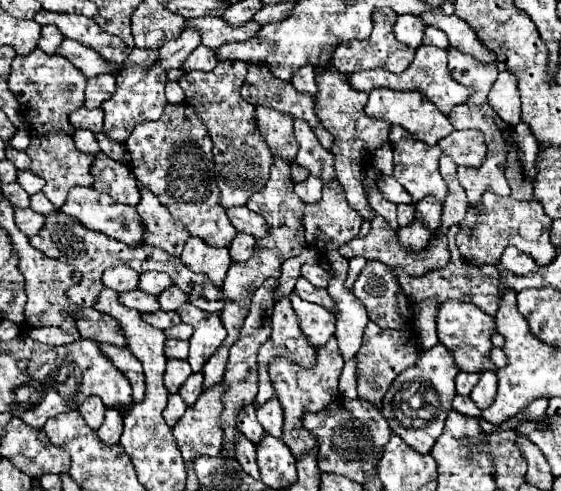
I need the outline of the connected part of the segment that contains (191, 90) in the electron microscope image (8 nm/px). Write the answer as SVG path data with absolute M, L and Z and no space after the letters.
M220 61L216 69L208 73L190 71L186 73L186 77L182 77L182 81L178 81L186 93L186 101L196 107L214 143L212 153L214 153L216 181L222 193L220 201L226 209L244 205L254 191L264 187L272 165L270 147L266 145L266 141L262 141L262 135L254 125L256 109L254 105L250 105L240 97L240 87L244 83L246 73L248 65L244 61Z

